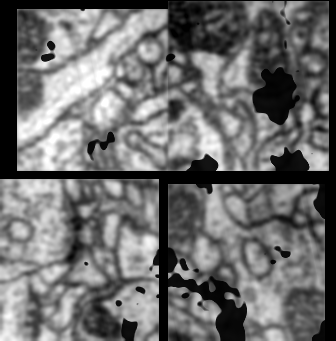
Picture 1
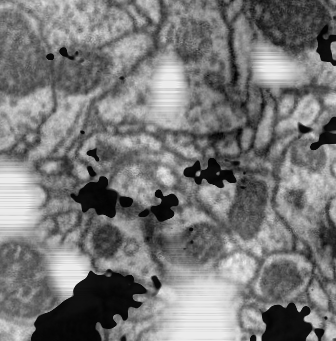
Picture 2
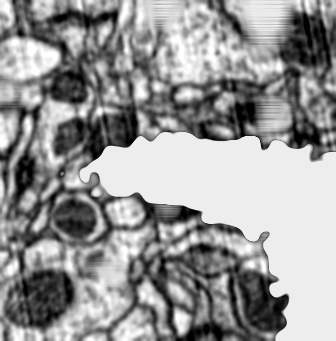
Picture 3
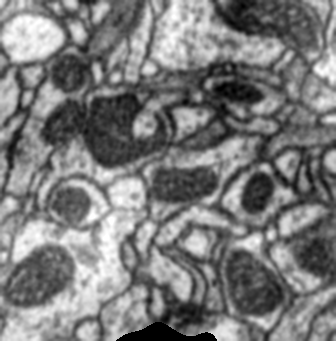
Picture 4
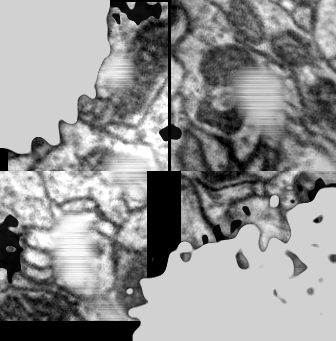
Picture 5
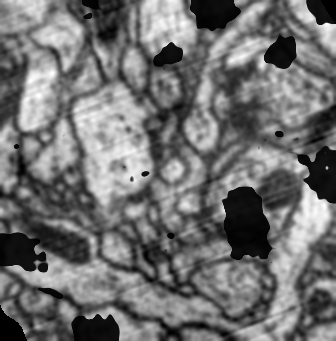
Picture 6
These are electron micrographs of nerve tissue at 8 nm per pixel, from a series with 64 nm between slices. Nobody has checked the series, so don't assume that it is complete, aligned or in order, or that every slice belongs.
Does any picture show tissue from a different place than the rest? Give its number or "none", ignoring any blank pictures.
6

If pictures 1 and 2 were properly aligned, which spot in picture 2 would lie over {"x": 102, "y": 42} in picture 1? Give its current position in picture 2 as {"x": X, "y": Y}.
{"x": 30, "y": 150}

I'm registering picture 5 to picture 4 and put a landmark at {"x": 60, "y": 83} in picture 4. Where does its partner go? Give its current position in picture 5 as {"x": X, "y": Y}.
{"x": 289, "y": 33}

